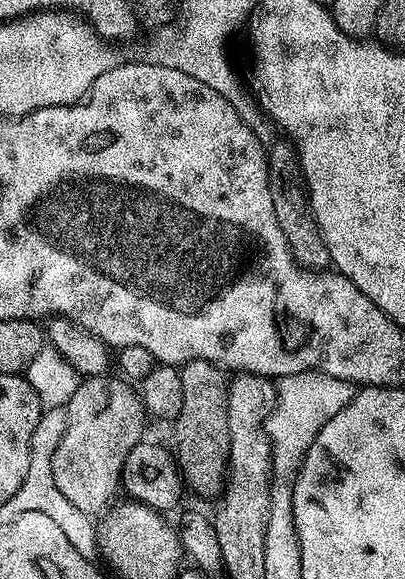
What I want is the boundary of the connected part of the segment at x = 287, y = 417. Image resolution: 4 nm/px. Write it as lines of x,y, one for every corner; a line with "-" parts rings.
301,372
291,376
283,376
277,381
278,405
273,415
267,420
267,432
270,435
271,447
274,450
274,470
277,479
295,479
296,473
302,467
306,451
312,446
316,434
324,430
324,426
348,402
352,402
356,385
347,380
332,378
332,374
323,372

